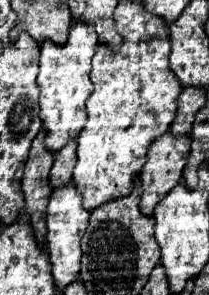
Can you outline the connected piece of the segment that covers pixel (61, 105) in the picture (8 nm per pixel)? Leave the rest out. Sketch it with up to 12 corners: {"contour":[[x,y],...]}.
{"contour":[[98,34],[42,44],[40,120],[56,154],[78,138]]}

